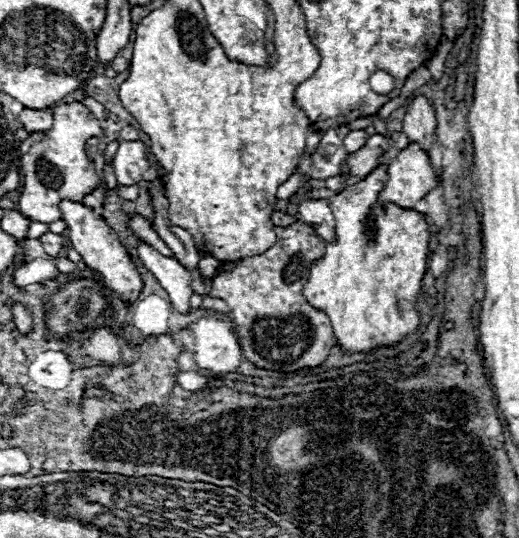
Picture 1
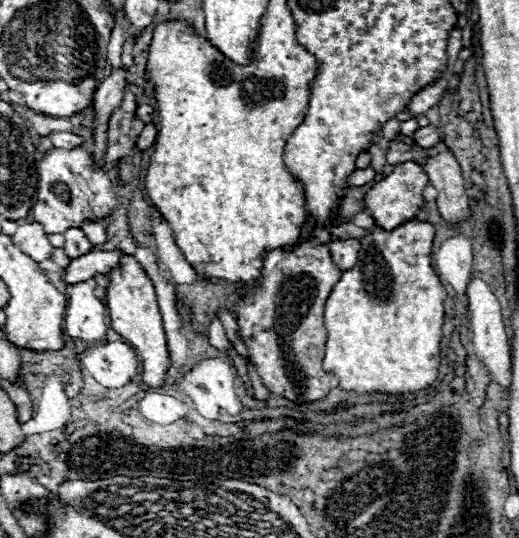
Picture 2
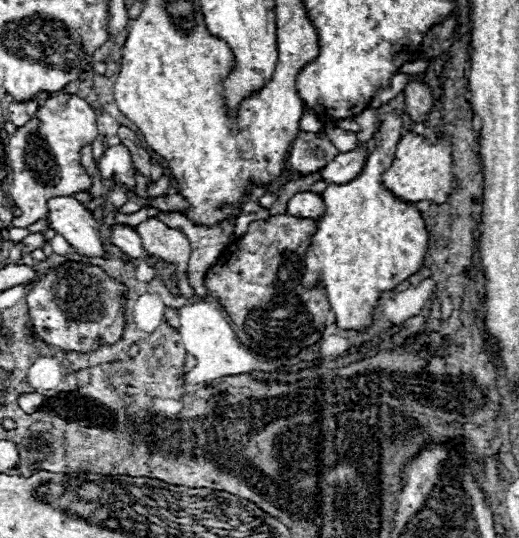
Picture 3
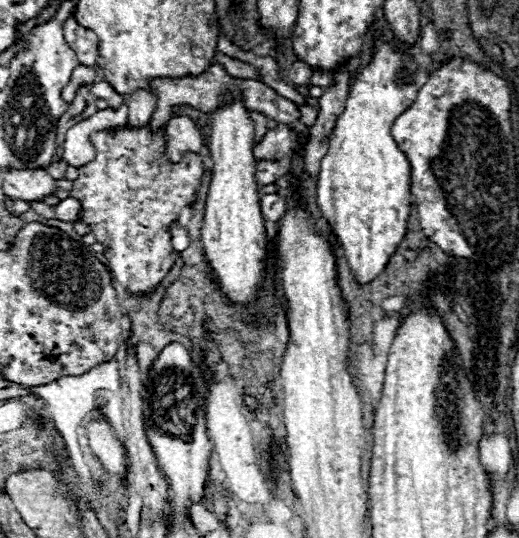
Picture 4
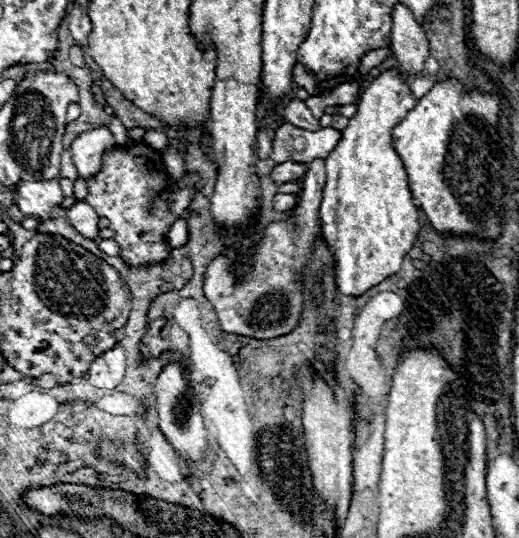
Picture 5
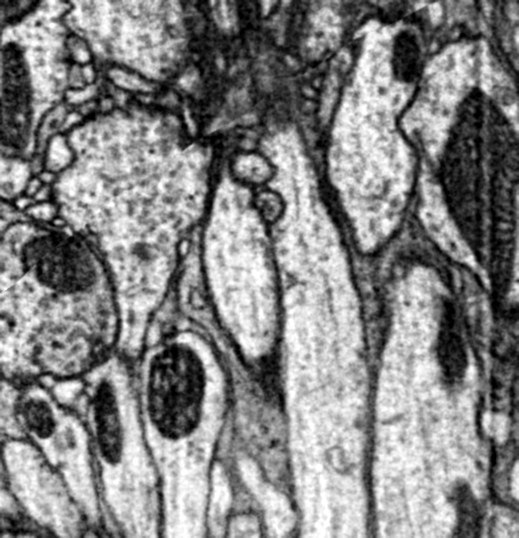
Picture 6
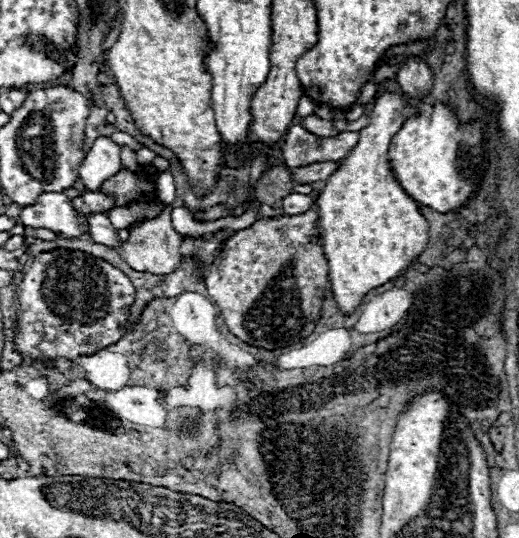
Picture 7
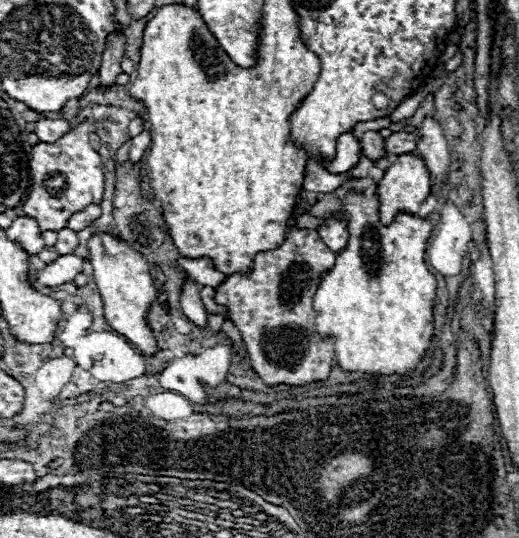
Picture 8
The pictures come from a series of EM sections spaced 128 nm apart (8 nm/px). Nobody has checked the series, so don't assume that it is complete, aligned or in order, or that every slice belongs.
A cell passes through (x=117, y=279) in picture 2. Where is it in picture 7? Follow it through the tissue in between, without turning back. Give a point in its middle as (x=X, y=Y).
(x=55, y=211)

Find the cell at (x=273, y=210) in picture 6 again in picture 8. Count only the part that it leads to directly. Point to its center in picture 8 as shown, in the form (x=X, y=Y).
(x=335, y=234)

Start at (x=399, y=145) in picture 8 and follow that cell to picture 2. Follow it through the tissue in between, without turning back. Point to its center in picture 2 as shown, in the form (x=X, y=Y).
(x=429, y=137)

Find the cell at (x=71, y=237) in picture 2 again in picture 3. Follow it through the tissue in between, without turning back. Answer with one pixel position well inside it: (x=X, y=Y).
(x=32, y=242)

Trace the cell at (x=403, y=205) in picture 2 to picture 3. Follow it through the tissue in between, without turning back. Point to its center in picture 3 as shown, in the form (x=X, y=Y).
(x=422, y=172)

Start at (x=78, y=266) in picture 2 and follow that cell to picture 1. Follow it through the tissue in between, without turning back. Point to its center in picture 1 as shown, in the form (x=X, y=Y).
(x=36, y=271)

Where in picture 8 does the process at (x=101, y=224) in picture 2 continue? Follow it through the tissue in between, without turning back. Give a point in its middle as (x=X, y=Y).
(x=91, y=214)

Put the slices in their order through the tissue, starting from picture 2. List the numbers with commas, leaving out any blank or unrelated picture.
2, 8, 1, 3, 7, 5, 4, 6

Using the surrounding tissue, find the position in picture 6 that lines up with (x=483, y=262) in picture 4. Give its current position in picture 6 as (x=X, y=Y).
(x=489, y=258)

